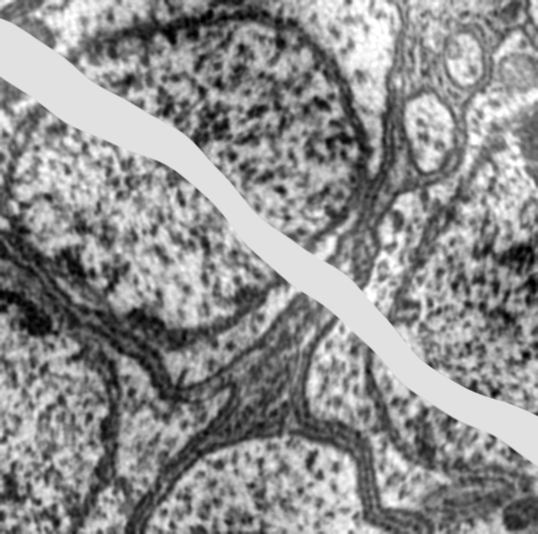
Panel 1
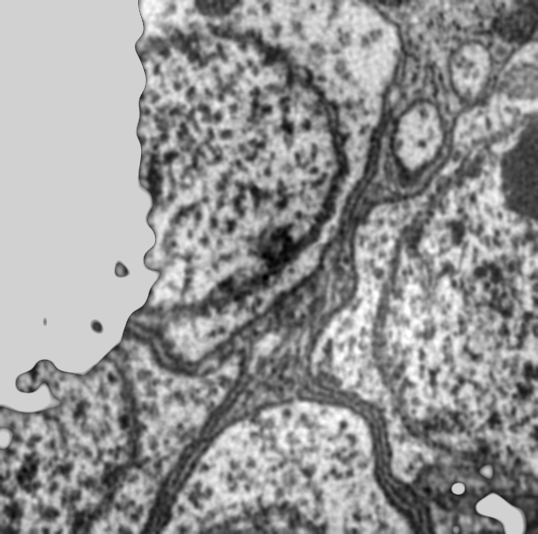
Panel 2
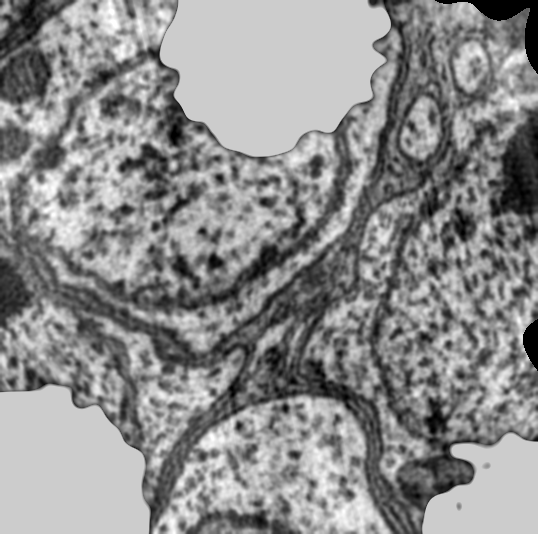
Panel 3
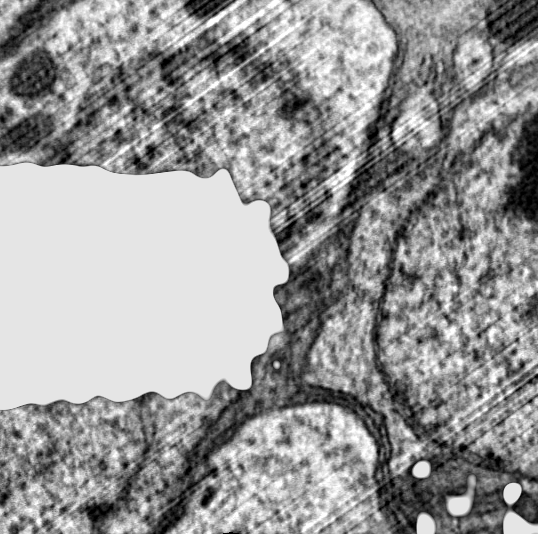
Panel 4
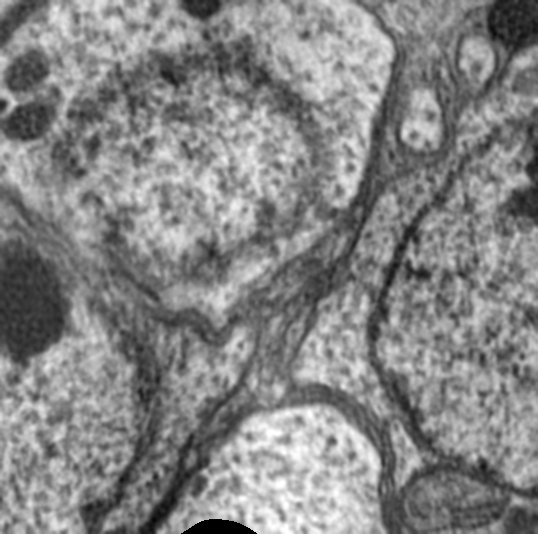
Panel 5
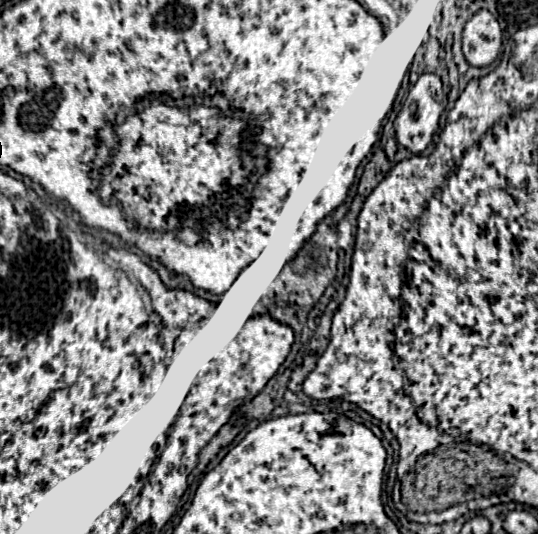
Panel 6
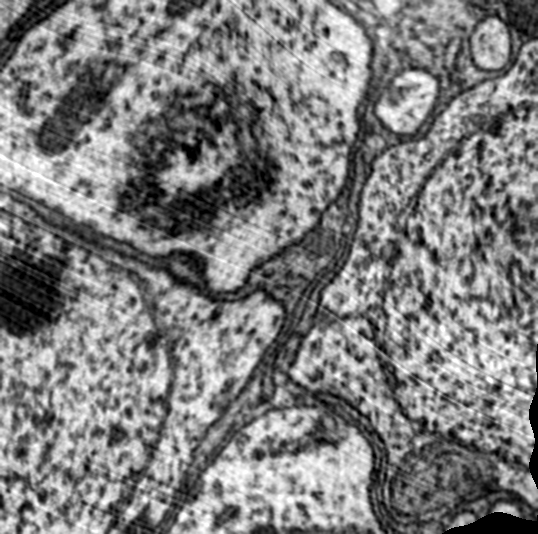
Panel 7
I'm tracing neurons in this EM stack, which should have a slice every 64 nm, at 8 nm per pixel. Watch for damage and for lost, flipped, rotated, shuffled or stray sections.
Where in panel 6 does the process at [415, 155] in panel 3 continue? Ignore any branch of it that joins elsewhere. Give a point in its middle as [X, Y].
[424, 106]

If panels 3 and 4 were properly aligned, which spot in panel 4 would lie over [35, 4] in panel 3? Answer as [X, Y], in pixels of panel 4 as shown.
[45, 2]

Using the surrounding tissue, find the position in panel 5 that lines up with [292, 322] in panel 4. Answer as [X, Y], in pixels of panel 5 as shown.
[288, 313]

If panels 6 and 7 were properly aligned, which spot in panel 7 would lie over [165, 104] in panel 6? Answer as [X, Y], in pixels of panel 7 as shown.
[188, 89]

